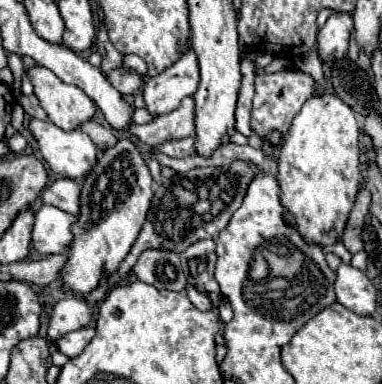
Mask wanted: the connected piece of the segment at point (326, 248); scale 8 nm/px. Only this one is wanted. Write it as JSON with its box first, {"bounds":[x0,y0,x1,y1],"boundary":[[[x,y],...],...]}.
{"bounds":[320,241,352,263],"boundary":[[[338,241],[338,243],[334,243],[334,245],[320,245],[322,247],[322,251],[324,253],[334,253],[334,255],[338,255],[344,263],[350,263],[350,259],[352,259],[352,255],[350,255],[350,251],[344,247],[344,243],[342,241]]]}

